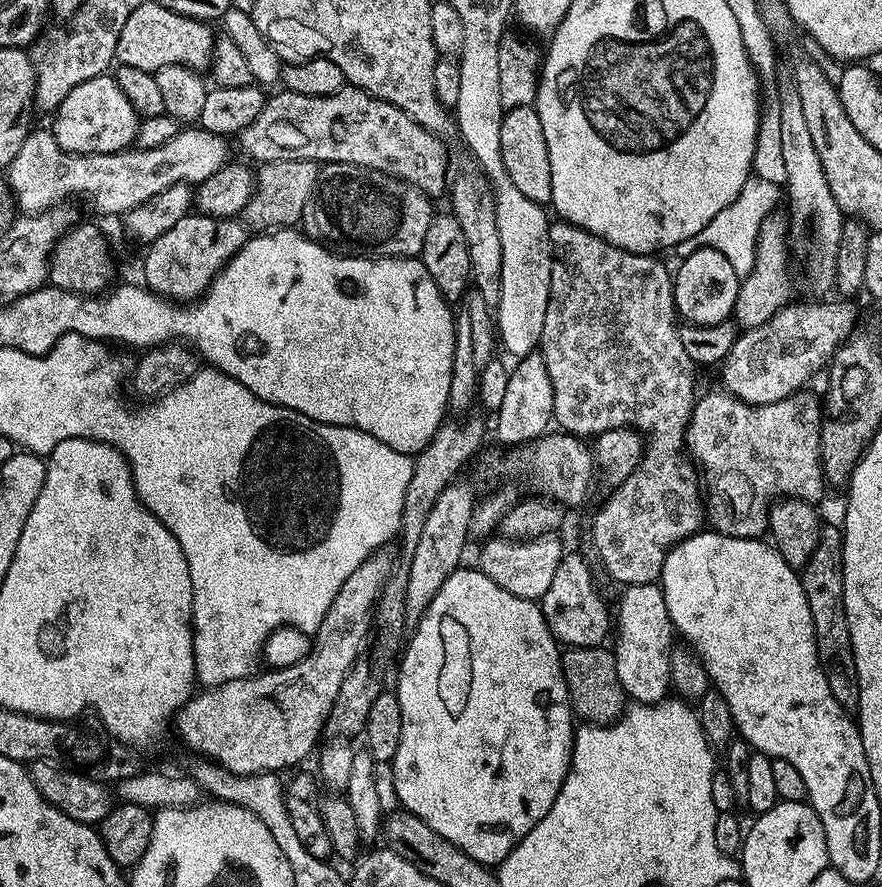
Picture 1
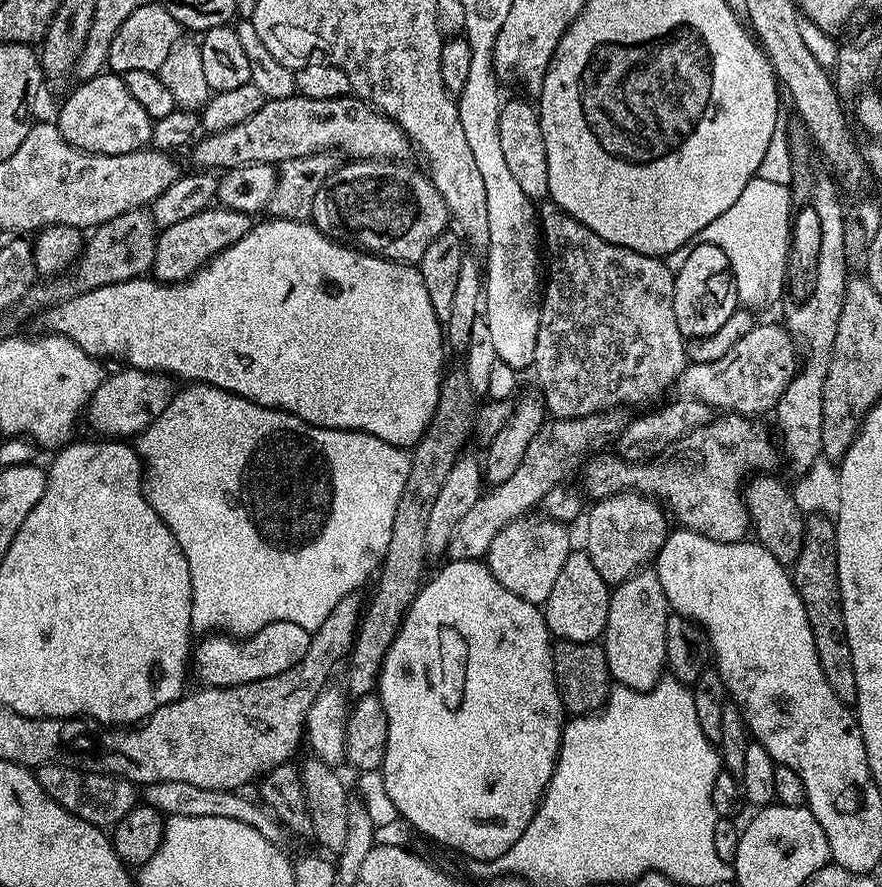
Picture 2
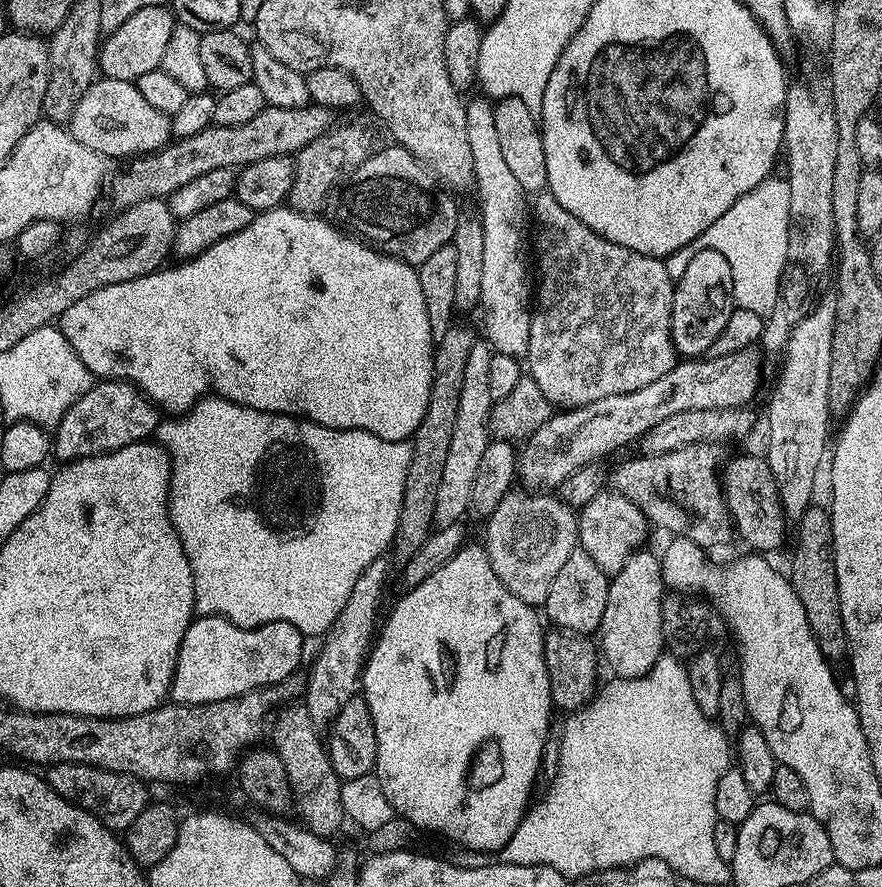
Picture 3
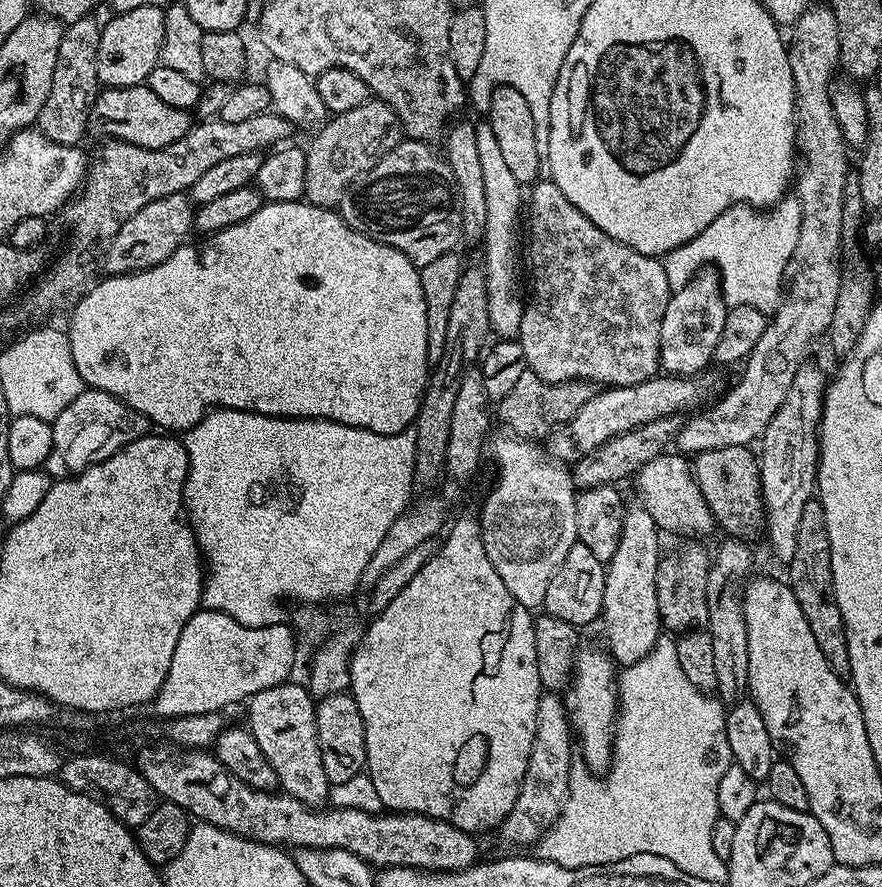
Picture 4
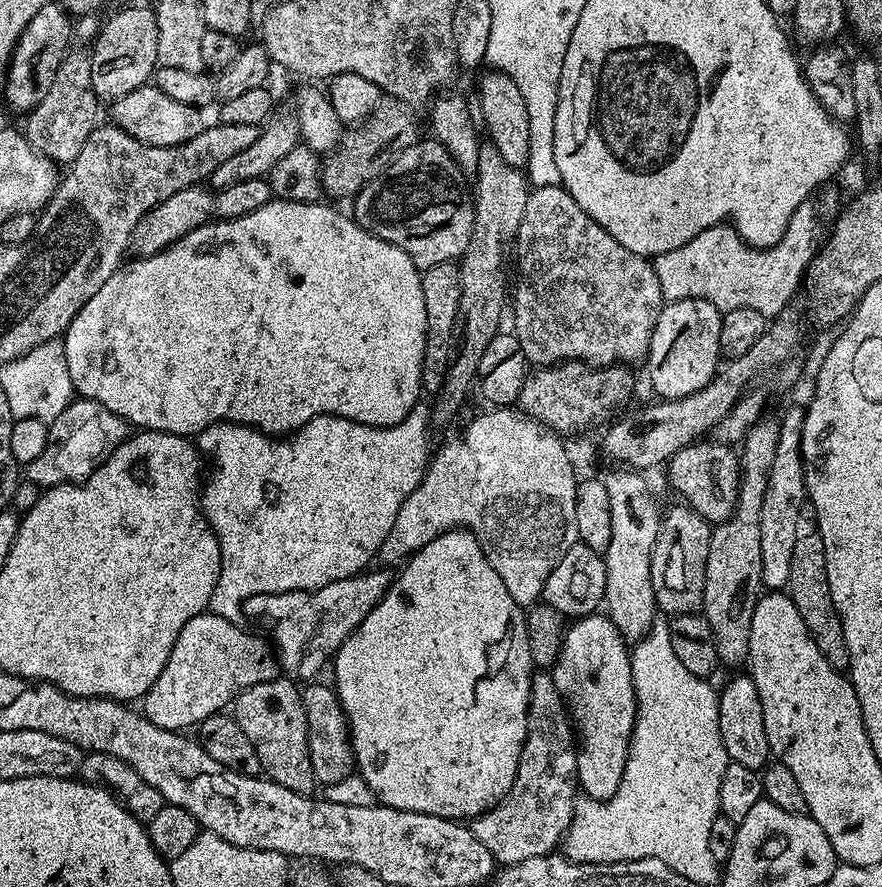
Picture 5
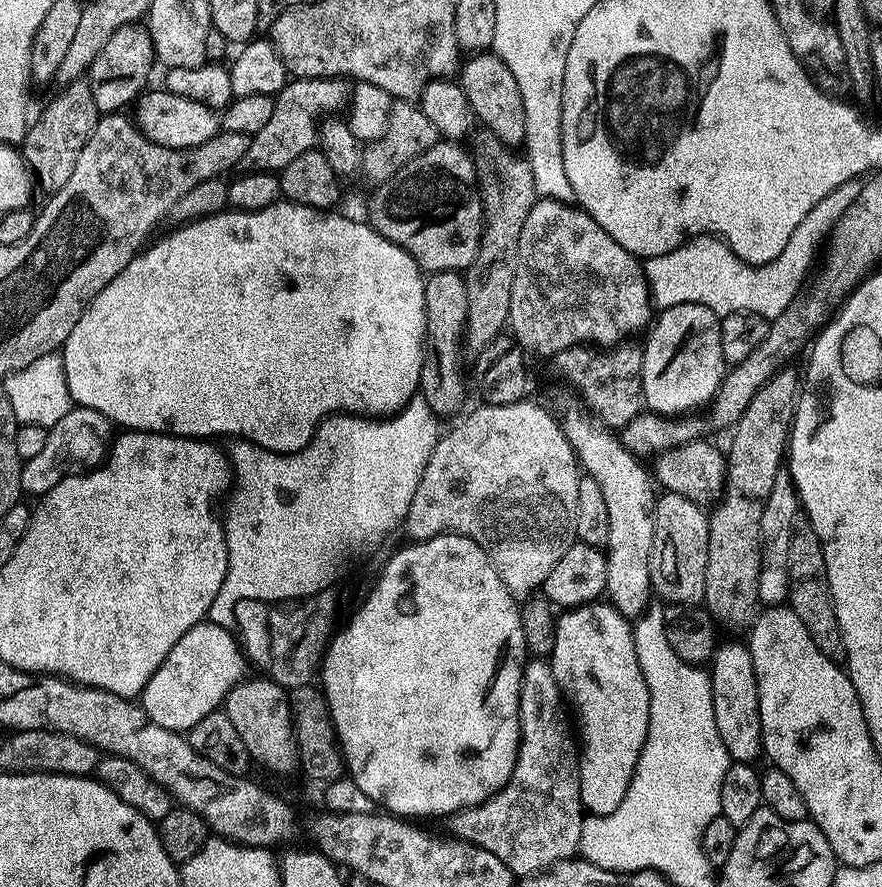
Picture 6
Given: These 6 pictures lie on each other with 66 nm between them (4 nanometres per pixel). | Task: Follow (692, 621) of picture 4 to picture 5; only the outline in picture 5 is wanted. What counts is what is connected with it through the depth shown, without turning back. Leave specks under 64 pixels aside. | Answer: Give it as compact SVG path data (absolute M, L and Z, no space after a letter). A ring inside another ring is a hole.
M677 502L669 512L665 511L661 515L658 538L654 542L650 558L654 598L661 613L668 612L669 617L674 617L703 609L706 558L710 554L712 529L713 525L683 502Z

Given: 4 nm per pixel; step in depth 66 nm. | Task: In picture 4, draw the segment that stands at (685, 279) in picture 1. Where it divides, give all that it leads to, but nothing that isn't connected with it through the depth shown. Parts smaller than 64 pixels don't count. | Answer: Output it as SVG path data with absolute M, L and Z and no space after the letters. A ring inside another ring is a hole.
M711 266L698 269L686 286L675 289L668 299L666 314L662 314L661 369L678 376L695 376L705 371L713 363L714 346L718 346L718 338L722 338L728 309L720 289L720 274Z

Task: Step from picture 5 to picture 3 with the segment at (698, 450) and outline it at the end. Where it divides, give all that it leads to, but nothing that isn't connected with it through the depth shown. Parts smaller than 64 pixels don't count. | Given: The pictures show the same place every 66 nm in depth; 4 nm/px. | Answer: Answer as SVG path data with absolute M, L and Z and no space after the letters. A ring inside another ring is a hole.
M736 456L722 468L722 487L728 513L732 515L732 527L737 537L741 536L756 554L772 554L790 536L790 520L784 515L784 507L774 482L767 459L760 456Z

